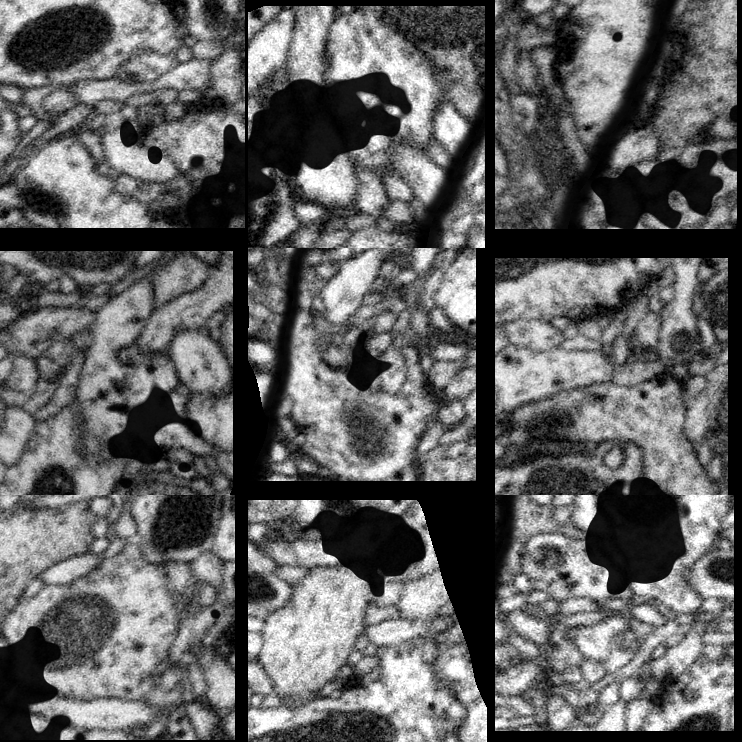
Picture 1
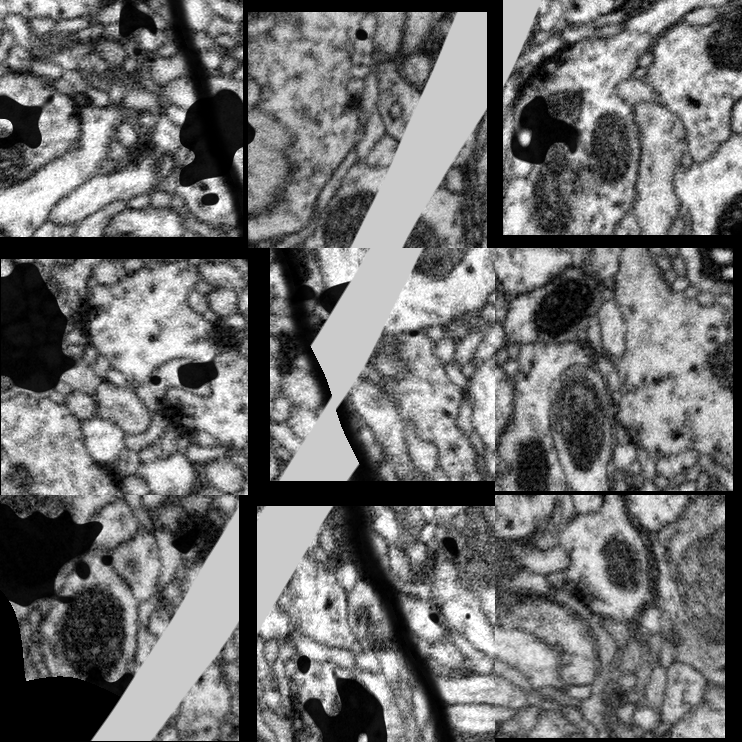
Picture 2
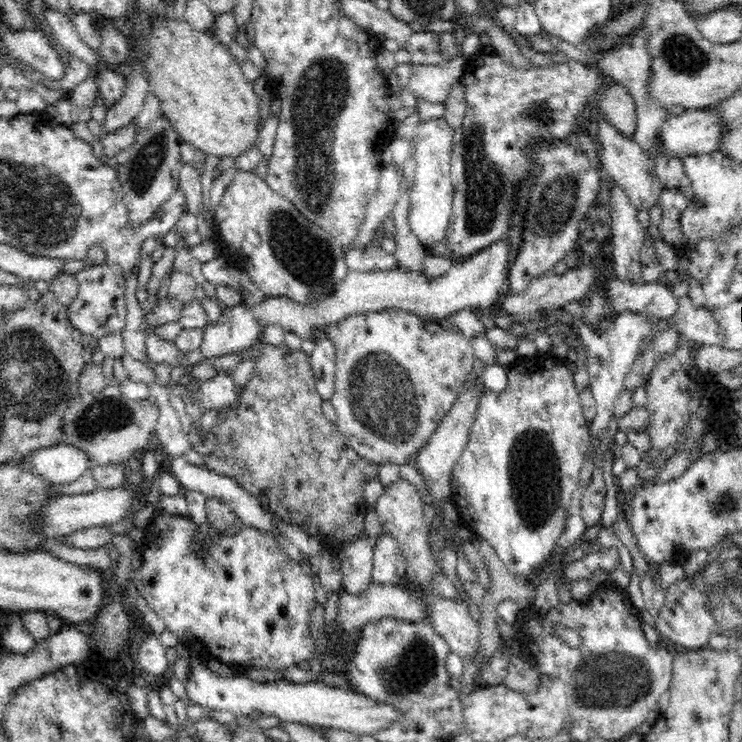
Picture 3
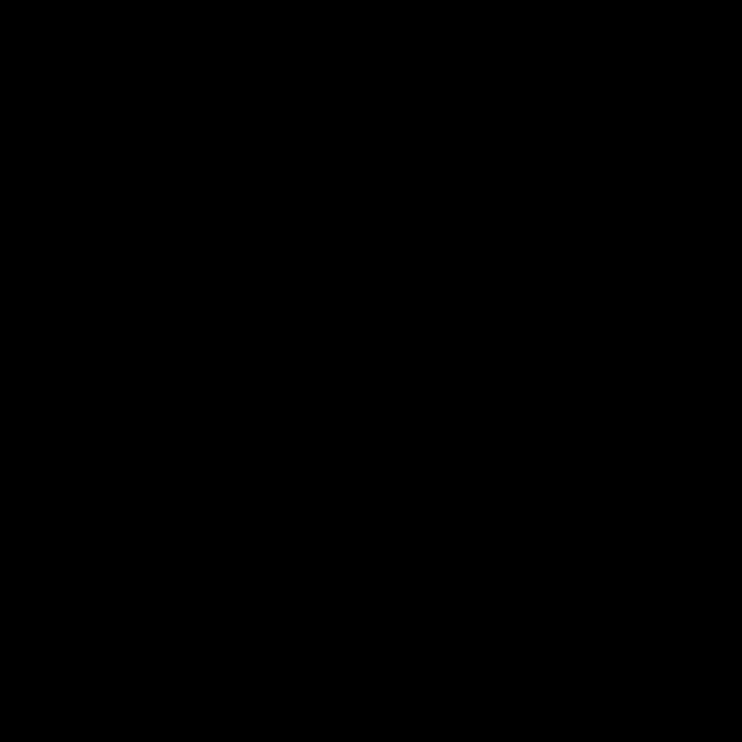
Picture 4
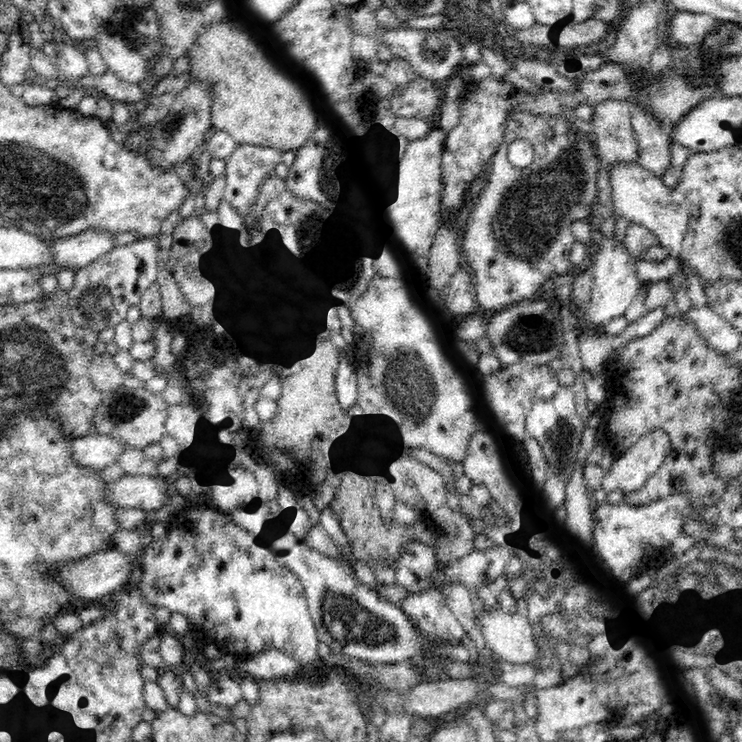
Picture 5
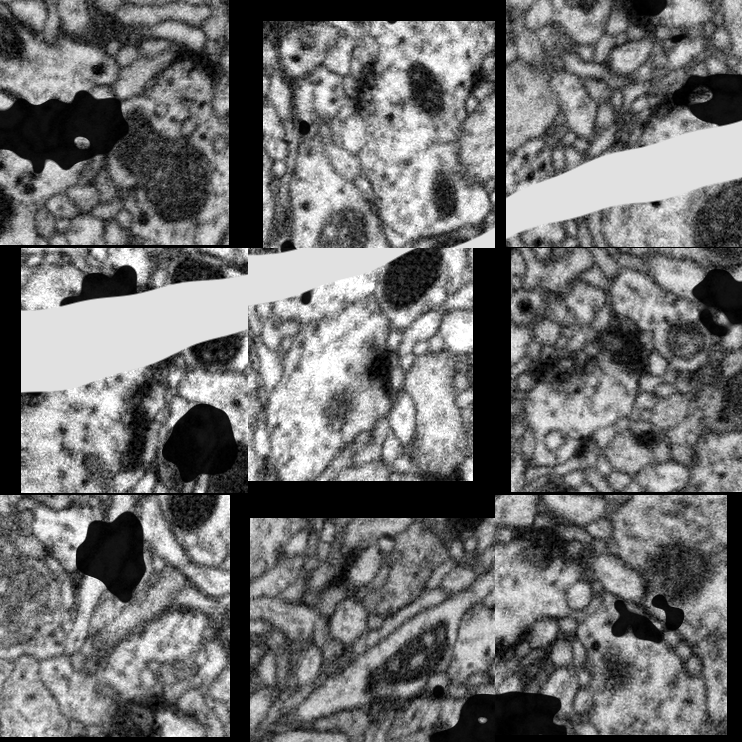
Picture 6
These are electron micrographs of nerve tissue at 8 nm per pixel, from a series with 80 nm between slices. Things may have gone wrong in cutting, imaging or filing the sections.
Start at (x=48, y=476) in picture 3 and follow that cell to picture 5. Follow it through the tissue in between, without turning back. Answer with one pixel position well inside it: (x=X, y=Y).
(x=93, y=452)

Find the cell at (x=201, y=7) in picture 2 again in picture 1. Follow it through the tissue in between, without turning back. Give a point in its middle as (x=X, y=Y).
(x=423, y=597)

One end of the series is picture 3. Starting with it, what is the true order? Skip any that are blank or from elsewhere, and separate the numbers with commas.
3, 1, 5, 6, 2

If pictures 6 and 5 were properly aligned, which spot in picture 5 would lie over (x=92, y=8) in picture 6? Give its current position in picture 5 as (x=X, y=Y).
(x=623, y=20)

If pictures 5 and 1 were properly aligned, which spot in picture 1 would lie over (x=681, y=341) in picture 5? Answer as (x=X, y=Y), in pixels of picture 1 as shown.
(x=1, y=420)

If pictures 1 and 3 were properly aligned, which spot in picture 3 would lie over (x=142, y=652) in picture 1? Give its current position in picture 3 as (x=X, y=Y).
(x=423, y=344)

